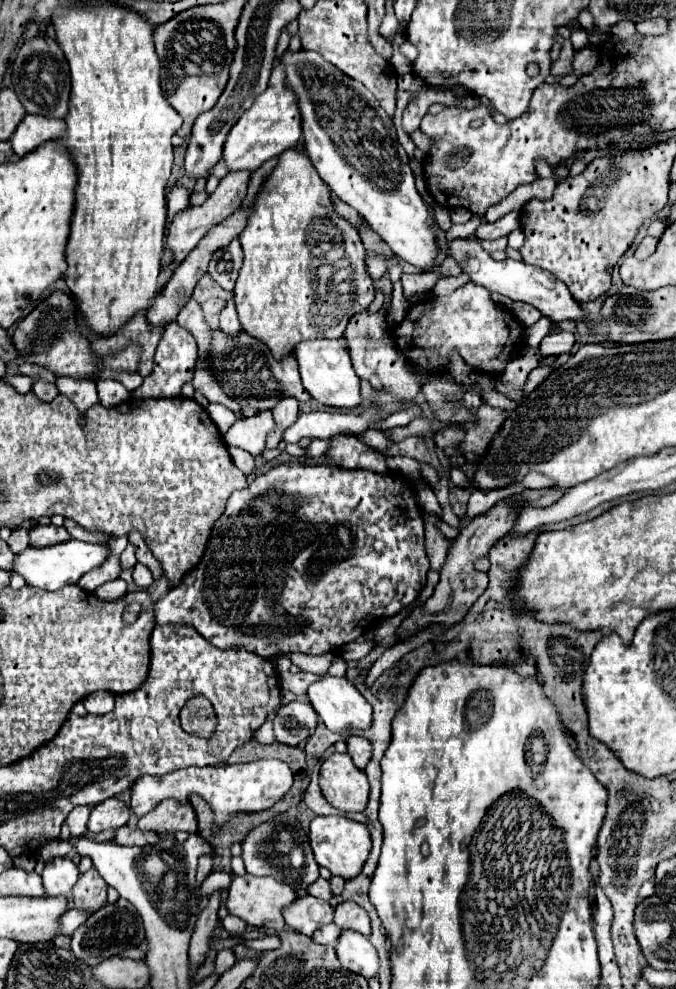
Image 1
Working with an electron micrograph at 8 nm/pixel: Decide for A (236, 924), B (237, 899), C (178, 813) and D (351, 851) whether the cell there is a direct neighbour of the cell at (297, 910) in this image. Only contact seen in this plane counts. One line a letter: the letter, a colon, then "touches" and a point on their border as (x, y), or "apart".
A: apart
B: touches (285, 908)
C: apart
D: apart

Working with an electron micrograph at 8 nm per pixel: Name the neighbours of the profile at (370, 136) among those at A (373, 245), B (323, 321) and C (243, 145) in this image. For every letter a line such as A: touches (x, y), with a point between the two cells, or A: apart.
A: touches (382, 240)
B: touches (317, 171)
C: touches (294, 93)

